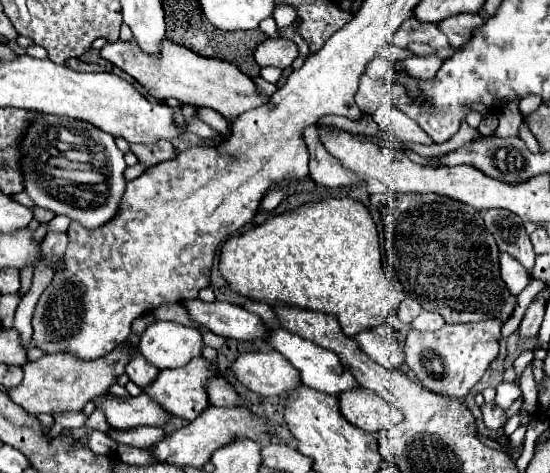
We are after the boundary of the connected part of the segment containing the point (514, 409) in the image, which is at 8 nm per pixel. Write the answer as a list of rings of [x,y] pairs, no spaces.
[[[519,397],[512,405],[511,408],[507,408],[507,410],[503,410],[503,408],[499,408],[497,404],[487,404],[487,402],[483,402],[481,404],[481,412],[483,412],[483,422],[485,422],[485,426],[489,428],[489,430],[499,430],[501,426],[505,426],[505,422],[516,414],[523,403],[523,397]]]

